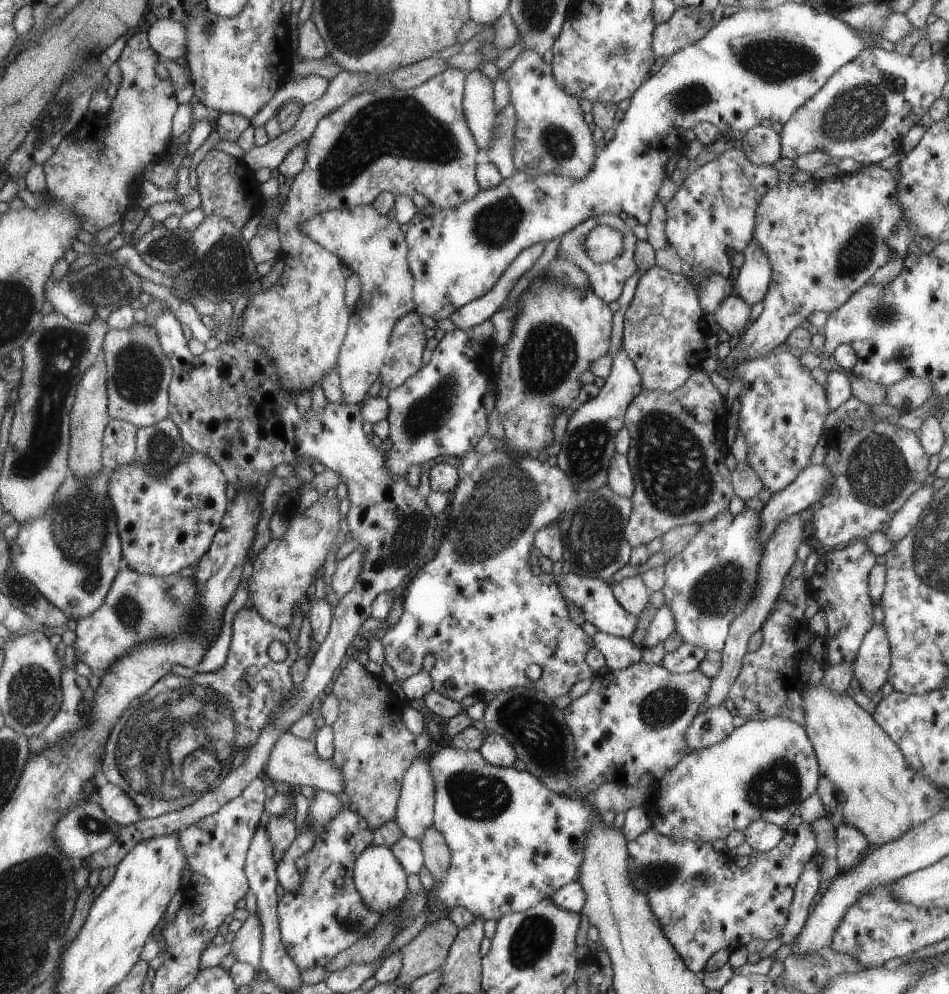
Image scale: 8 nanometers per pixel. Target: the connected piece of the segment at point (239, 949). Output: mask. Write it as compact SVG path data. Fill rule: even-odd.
M257 913L249 915L243 922L237 924L230 950L234 962L247 963L257 969L260 962L261 935L262 926Z

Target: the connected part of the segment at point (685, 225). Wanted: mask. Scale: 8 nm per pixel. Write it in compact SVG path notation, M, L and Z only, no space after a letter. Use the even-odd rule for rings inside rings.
M731 146L714 160L706 162L688 174L681 186L676 188L673 197L664 205L666 208L664 231L667 242L675 249L684 264L694 270L694 273L698 275L717 273L727 278L731 272L729 256L733 252L741 252L748 245L747 242L753 234L754 214L759 199L767 190L778 184L778 174L773 165L751 163L742 151Z

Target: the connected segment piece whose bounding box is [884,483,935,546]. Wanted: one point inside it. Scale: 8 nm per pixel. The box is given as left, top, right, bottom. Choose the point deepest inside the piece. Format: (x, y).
(903, 521)

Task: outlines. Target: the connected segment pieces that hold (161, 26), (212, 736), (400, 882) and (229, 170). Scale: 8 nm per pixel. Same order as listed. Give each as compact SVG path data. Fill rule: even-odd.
M158 18L150 25L146 34L157 58L174 61L185 54L186 30L180 22Z
M246 604L239 609L232 617L231 624L231 638L228 645L228 651L223 666L213 670L209 673L198 673L195 671L192 677L180 677L174 673L164 674L147 692L141 697L129 704L128 707L123 710L123 714L118 718L115 723L114 729L111 731L107 744L104 748L104 760L103 766L100 770L102 774L102 780L105 782L119 785L126 795L129 795L132 803L137 806L138 811L143 819L156 817L157 815L167 814L173 811L181 810L184 806L190 805L194 800L197 800L201 794L206 793L207 790L211 790L212 787L217 786L220 780L225 775L225 770L229 769L229 766L233 760L233 754L239 748L241 752L257 741L258 734L262 732L262 728L269 723L269 712L275 710L279 704L281 704L281 694L293 694L293 682L289 678L289 666L297 660L297 646L295 641L289 637L287 628L277 626L275 623L269 622L264 619L262 615L258 613L249 604ZM273 640L280 640L287 648L287 658L282 662L274 662L267 655L267 646Z
M373 844L367 845L354 862L352 868L354 886L367 908L375 911L378 915L383 916L384 913L399 906L402 898L408 892L405 883L407 874L405 868L399 866L399 863L390 847L375 846Z
M213 147L201 158L201 161L196 165L196 189L200 196L200 209L203 211L204 216L216 216L220 219L227 219L234 224L234 227L245 233L245 222L249 220L255 213L261 211L261 195L259 193L259 185L255 179L254 171L247 165L243 166L241 160L232 155L229 155L218 148Z

